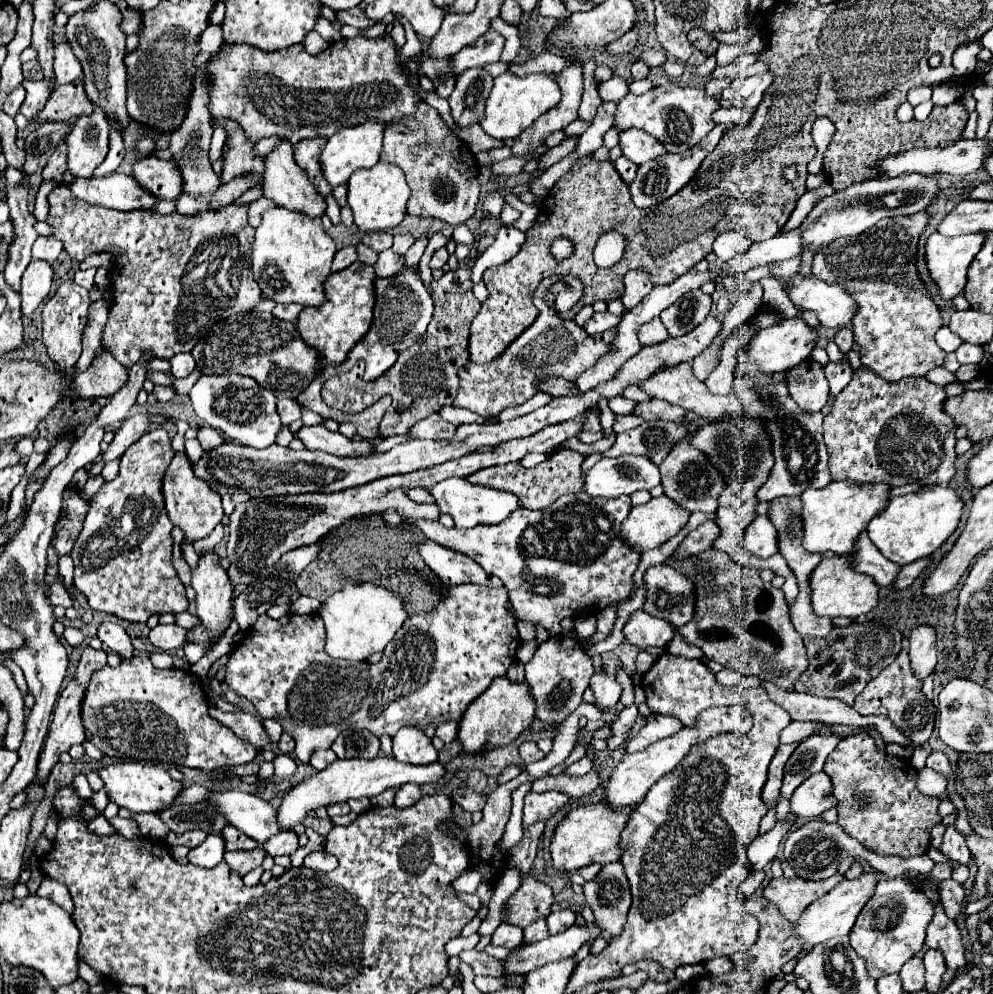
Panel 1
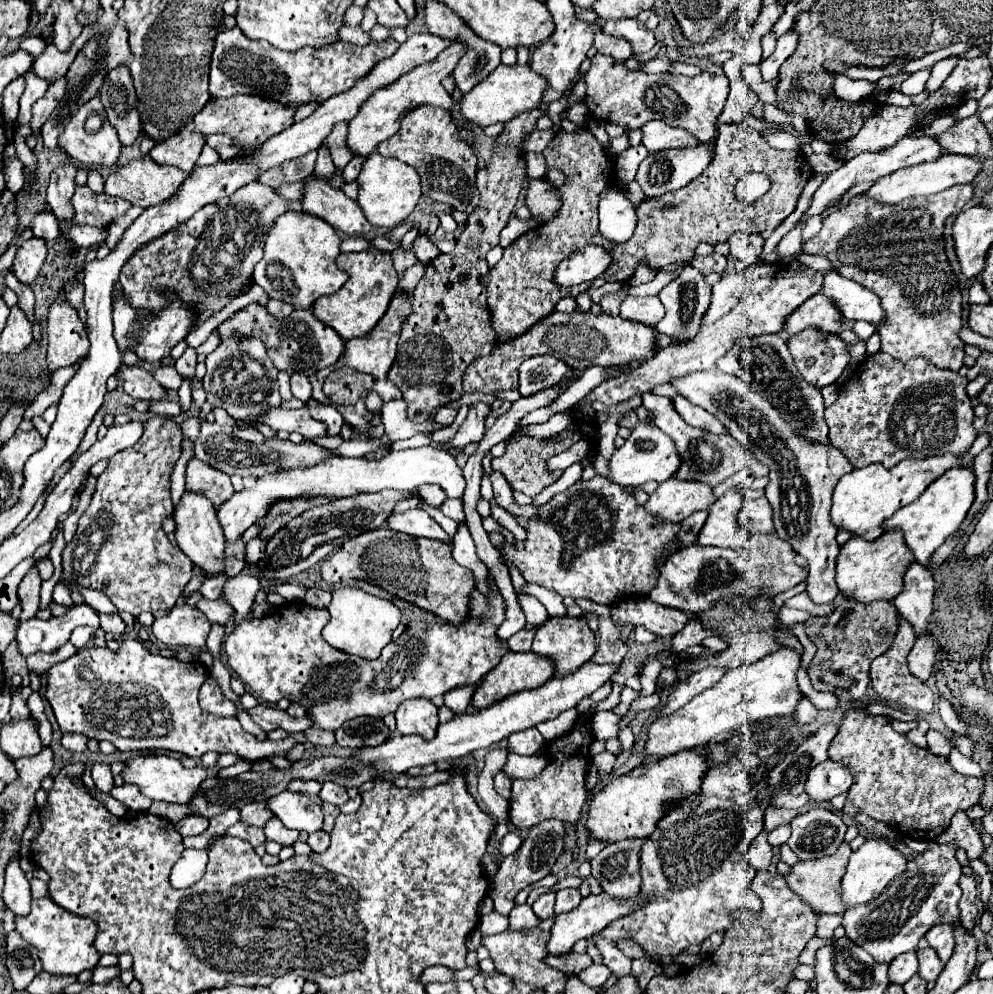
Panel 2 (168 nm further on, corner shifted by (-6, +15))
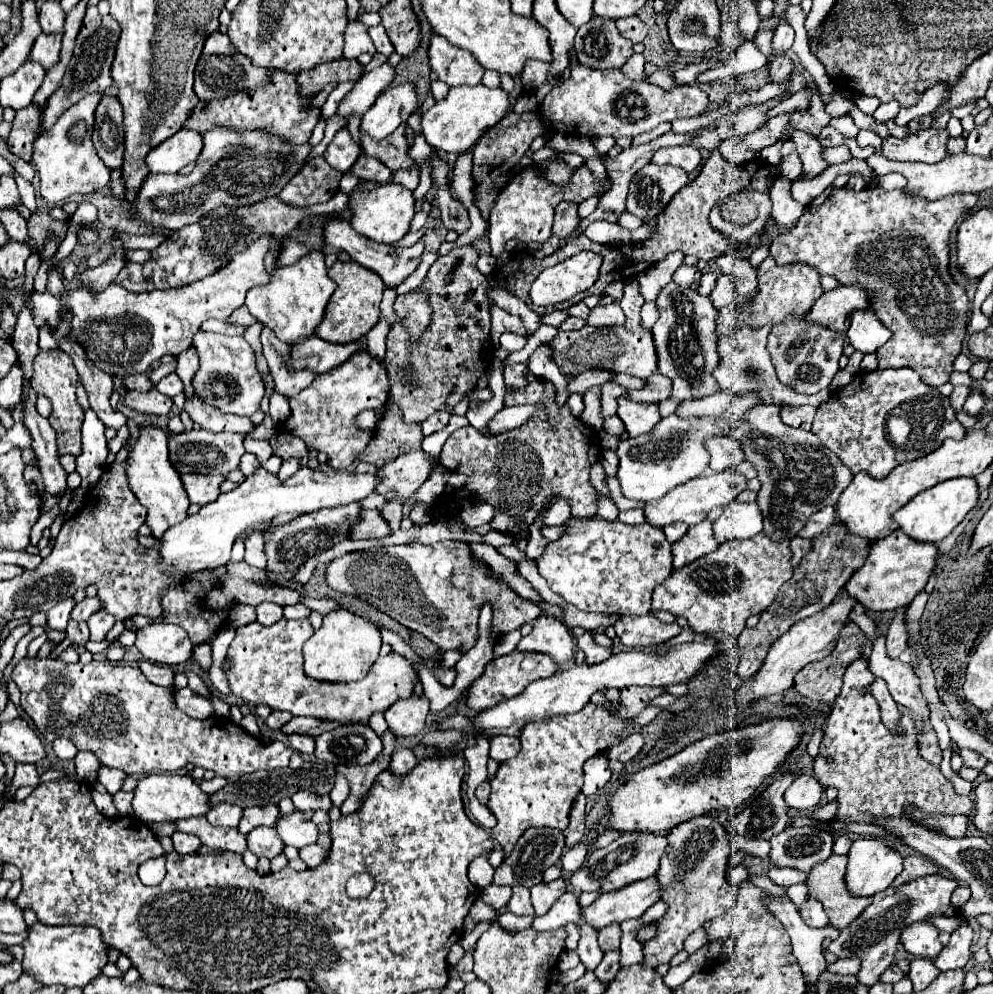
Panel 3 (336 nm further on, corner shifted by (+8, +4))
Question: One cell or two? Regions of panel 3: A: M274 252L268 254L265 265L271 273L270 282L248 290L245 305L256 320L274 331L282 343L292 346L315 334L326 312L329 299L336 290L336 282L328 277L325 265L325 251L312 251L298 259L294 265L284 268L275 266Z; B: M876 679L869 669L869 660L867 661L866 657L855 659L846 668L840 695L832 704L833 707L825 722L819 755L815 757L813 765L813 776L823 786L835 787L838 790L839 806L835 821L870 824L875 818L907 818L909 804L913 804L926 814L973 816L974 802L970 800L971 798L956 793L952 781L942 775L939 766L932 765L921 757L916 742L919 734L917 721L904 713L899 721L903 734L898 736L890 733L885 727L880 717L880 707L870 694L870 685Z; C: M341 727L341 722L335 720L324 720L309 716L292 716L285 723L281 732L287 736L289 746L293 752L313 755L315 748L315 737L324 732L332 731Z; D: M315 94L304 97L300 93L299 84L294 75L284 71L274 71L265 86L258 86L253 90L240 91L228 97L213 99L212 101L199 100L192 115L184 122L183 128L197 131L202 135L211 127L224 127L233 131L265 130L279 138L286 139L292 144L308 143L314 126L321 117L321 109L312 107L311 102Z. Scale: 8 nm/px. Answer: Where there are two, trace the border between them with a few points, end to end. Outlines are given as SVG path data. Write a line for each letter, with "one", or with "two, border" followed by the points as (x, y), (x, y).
A: one
B: one
C: two, border (286, 735), (297, 732), (314, 737)
D: one

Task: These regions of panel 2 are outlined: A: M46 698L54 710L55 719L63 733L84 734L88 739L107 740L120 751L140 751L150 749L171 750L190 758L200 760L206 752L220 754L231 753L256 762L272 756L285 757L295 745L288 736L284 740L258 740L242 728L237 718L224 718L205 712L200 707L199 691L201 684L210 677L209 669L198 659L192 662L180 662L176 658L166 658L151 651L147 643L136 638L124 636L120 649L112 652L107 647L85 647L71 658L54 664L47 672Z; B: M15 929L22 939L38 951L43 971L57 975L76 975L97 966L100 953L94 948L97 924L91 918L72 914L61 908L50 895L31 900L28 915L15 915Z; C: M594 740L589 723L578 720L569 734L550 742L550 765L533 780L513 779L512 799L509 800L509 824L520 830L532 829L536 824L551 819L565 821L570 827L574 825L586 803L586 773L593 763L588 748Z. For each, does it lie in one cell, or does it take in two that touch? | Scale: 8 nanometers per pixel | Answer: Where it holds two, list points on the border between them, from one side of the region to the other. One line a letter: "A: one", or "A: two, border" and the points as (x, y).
A: one
B: one
C: one

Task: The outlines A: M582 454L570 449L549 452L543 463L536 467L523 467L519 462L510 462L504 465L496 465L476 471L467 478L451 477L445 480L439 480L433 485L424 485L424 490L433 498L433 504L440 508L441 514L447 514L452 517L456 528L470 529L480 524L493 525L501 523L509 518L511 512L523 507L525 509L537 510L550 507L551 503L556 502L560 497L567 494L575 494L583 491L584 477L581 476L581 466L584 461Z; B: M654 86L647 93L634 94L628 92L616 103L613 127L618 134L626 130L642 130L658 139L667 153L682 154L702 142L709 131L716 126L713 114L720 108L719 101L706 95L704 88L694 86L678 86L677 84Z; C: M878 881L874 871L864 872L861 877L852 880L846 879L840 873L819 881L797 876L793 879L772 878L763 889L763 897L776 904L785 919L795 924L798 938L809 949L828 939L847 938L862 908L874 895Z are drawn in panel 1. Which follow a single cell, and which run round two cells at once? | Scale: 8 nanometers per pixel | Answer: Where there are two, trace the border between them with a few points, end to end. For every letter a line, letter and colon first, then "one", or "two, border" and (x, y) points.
A: two, border (467, 478), (468, 481), (474, 484), (506, 490), (513, 494), (522, 506)
B: one
C: two, border (845, 878), (840, 880), (826, 894), (814, 900), (801, 913), (800, 918), (795, 924)

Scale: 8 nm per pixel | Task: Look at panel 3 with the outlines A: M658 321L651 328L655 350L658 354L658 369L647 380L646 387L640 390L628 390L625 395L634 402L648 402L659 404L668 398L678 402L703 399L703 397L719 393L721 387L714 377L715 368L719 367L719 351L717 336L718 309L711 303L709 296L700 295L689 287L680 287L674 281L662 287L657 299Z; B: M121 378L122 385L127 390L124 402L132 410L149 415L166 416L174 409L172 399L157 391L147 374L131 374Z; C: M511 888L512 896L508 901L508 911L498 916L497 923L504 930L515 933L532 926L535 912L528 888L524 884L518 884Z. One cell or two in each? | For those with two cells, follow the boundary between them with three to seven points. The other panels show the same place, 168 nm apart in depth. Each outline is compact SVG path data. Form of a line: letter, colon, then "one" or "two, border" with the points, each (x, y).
A: two, border (657, 371), (670, 381), (670, 397)
B: two, border (154, 387), (145, 391), (136, 389), (127, 391)
C: two, border (508, 911), (515, 914), (534, 915)

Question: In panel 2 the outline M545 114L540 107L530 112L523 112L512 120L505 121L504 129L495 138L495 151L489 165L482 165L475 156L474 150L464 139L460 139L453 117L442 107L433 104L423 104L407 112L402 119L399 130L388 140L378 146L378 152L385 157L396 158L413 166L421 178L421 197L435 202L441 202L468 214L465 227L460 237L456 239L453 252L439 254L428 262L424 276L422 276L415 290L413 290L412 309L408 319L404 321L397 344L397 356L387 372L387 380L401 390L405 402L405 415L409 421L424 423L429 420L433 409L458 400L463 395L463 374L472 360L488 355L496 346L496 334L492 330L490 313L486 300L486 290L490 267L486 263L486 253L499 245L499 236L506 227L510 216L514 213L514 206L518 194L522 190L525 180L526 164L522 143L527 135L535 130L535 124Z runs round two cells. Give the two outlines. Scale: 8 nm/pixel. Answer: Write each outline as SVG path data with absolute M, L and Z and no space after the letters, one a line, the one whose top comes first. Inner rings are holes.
M423 104L407 112L396 134L384 140L377 149L380 155L396 158L418 171L421 197L441 202L468 215L478 207L480 193L476 178L481 161L471 146L460 139L453 117L442 107Z
M539 107L505 121L504 129L495 138L490 164L478 169L478 207L468 215L454 251L441 253L428 262L424 276L413 290L413 311L402 325L397 356L387 372L387 380L401 390L409 421L424 423L433 409L461 398L467 366L472 360L490 354L496 346L486 300L490 267L485 257L489 250L499 245L500 233L514 213L527 174L522 143L535 130L535 124L543 114L545 111Z

